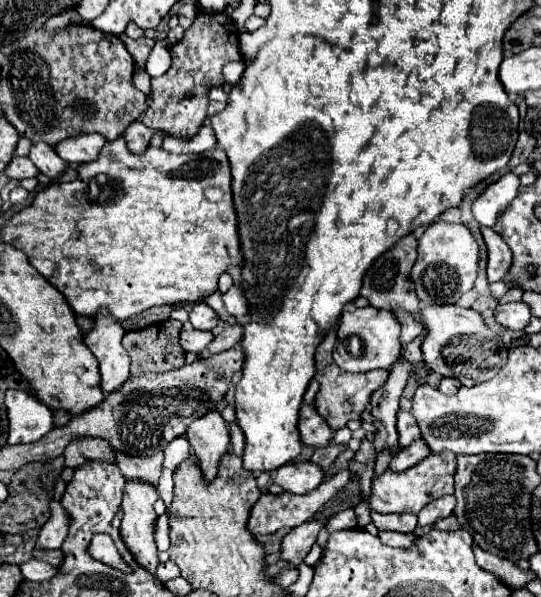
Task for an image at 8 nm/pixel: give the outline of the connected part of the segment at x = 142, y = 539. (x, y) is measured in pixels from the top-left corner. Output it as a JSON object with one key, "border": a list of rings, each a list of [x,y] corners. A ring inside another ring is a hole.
{"border":[[[125,481],[123,503],[121,503],[123,519],[121,519],[119,533],[121,533],[127,549],[133,553],[135,561],[141,567],[145,567],[147,571],[151,571],[151,573],[155,573],[155,569],[159,565],[157,545],[155,545],[155,539],[153,539],[153,523],[157,519],[157,515],[153,511],[153,505],[155,505],[157,499],[159,499],[159,493],[157,493],[157,489],[151,483],[145,483],[145,481]]]}

